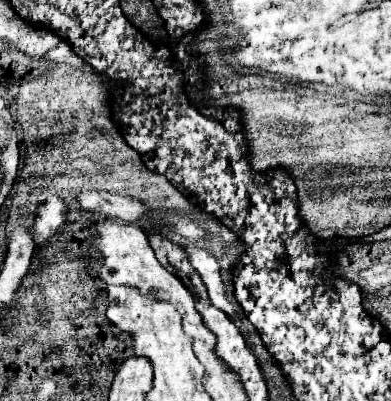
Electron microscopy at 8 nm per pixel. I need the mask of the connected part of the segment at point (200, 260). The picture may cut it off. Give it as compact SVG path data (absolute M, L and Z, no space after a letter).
M192 242L188 248L188 260L194 266L194 270L200 274L202 282L208 288L208 296L212 300L212 304L216 308L222 308L222 312L226 312L232 320L236 320L236 310L234 306L226 300L224 296L224 284L220 280L220 264L218 260L200 244L200 242Z

